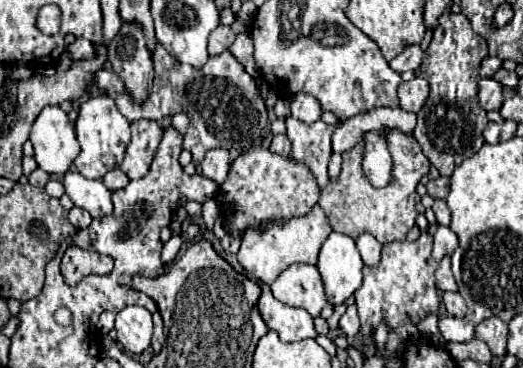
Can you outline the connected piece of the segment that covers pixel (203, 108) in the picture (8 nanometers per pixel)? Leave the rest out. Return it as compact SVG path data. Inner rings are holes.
M161 44L153 52L153 64L155 64L155 84L151 96L137 106L133 98L123 88L121 78L101 68L93 76L93 84L101 88L105 94L109 94L119 112L129 120L157 120L157 118L169 118L175 112L185 112L191 118L187 136L183 140L183 148L193 152L193 162L201 162L205 154L213 148L227 148L227 150L245 150L249 148L257 138L261 138L261 132L269 124L267 108L257 92L255 80L245 72L245 68L235 60L231 52L223 52L219 56L211 56L209 62L201 70L193 70L187 64L177 62ZM203 78L203 84L201 84Z

